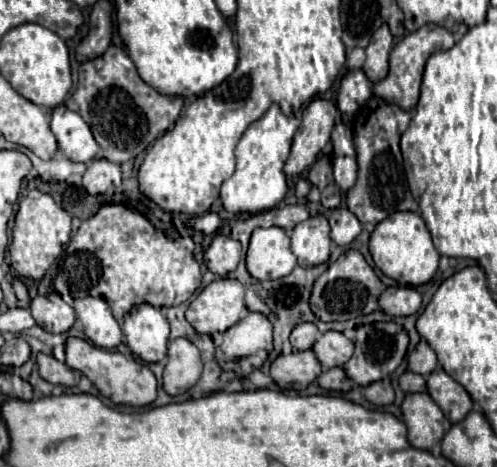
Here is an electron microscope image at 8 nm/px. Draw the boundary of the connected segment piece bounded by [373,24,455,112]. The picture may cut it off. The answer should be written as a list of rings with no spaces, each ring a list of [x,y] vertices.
[[[425,24],[423,28],[407,34],[391,52],[387,78],[373,86],[375,96],[383,96],[387,102],[397,104],[399,108],[403,108],[407,112],[413,110],[415,104],[419,102],[419,90],[421,90],[421,80],[423,80],[421,76],[423,76],[423,68],[425,68],[427,58],[437,50],[449,50],[453,46],[455,46],[453,34],[449,30],[445,30],[443,26],[437,26],[437,24]]]

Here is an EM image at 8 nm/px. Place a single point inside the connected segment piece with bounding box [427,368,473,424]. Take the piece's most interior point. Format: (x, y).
(452, 398)

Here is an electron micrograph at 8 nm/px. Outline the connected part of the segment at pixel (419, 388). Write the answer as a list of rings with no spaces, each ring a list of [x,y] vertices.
[[[405,372],[399,378],[399,386],[405,394],[413,394],[413,392],[425,392],[425,378],[413,372]]]

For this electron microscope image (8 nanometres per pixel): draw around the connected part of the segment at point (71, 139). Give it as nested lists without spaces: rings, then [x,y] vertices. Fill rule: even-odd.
[[[59,104],[51,114],[51,130],[57,138],[63,154],[73,162],[89,162],[99,156],[99,144],[95,142],[87,122],[77,114]]]

